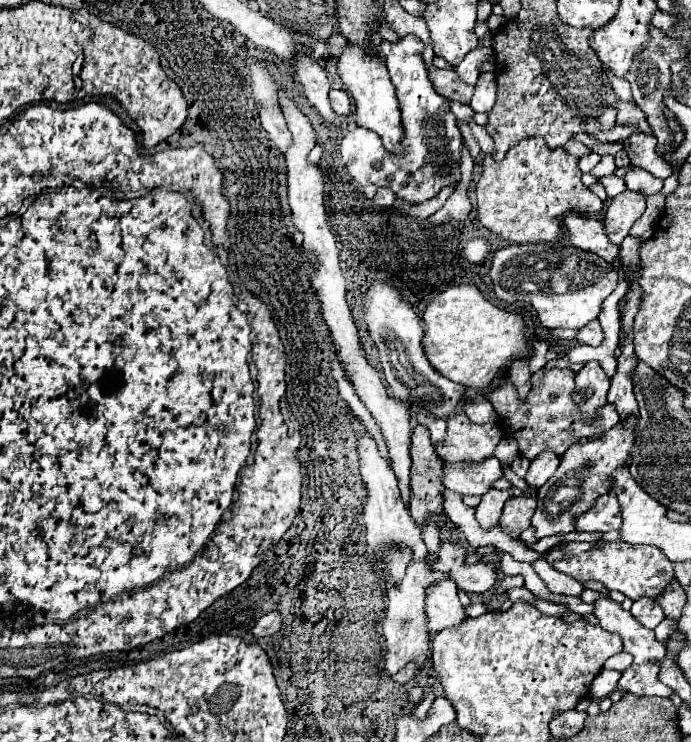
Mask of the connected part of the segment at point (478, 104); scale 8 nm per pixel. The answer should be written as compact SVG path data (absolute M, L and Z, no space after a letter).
M486 72L478 76L470 106L474 112L488 112L494 106L494 98L496 98L496 76L494 72Z

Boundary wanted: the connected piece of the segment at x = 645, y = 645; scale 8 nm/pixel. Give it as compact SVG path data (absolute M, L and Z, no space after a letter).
M598 598L594 600L594 616L600 620L600 626L608 632L616 632L622 636L624 640L624 652L630 652L634 656L632 666L622 672L622 678L618 682L618 686L624 692L632 692L632 694L640 694L640 696L670 696L672 690L668 690L660 680L658 680L658 670L660 670L660 658L664 658L666 654L666 646L662 642L656 640L654 630L644 628L630 612L622 610L618 602L610 600L610 598Z

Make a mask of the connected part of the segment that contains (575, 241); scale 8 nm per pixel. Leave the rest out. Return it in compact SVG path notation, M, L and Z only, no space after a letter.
M564 214L562 224L564 224L564 230L566 230L572 246L594 252L594 254L602 256L606 262L612 262L618 256L620 248L608 244L606 230L600 220L580 216L580 214Z

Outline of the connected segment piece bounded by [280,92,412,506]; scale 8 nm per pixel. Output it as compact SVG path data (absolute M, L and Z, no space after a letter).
M280 92L280 106L284 112L284 118L288 122L288 128L292 130L292 138L294 144L288 148L286 154L286 166L288 166L288 206L292 212L292 222L294 226L304 234L304 250L314 254L316 264L314 264L314 272L310 276L312 286L316 288L320 306L322 306L322 316L330 328L332 340L338 348L338 360L346 372L346 378L350 380L356 396L364 402L364 406L368 408L368 412L372 414L386 446L388 446L388 456L390 456L390 468L396 474L398 480L398 488L400 488L400 498L402 502L408 506L410 504L410 434L412 434L412 426L410 426L410 408L408 404L400 402L400 400L392 400L386 386L382 384L382 376L380 372L376 372L370 362L364 356L364 350L360 346L358 340L358 330L354 326L354 320L350 316L350 308L346 304L346 280L342 276L340 264L338 264L338 248L336 248L336 240L330 232L330 226L326 222L326 212L324 212L324 176L322 170L316 164L310 164L306 160L308 152L316 146L316 132L312 130L308 118L298 110L298 106L284 94Z

